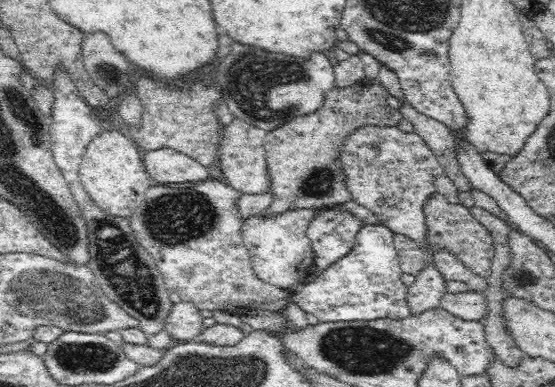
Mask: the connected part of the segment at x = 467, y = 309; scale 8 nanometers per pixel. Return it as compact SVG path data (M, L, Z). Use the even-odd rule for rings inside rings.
M462 291L462 293L444 292L440 306L452 315L464 319L482 321L487 315L486 298L483 291Z

